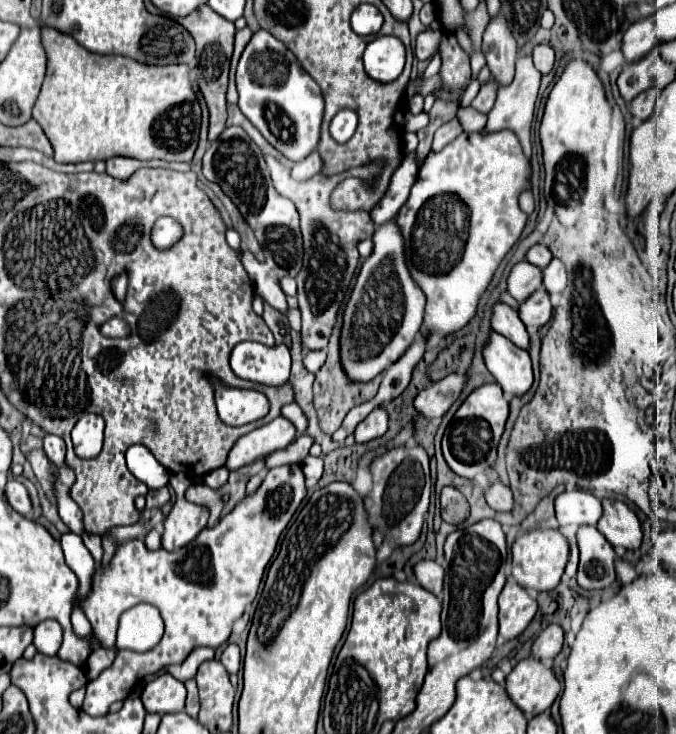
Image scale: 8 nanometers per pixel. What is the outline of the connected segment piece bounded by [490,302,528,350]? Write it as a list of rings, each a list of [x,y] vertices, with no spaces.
[[[496,302],[492,306],[490,324],[492,324],[492,330],[496,330],[498,334],[506,336],[516,346],[520,346],[524,350],[528,348],[528,332],[526,332],[526,326],[518,318],[518,312],[512,310],[508,304]]]

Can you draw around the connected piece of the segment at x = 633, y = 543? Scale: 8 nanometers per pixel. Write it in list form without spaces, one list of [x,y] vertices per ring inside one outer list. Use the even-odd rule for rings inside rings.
[[[602,500],[602,516],[598,520],[598,530],[612,546],[622,546],[626,550],[636,550],[642,542],[640,522],[622,500]]]

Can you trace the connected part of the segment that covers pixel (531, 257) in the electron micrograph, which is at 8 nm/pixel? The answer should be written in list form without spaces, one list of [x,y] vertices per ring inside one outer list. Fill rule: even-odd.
[[[536,244],[536,246],[532,246],[532,248],[528,250],[526,260],[528,260],[530,264],[538,266],[538,268],[546,268],[546,264],[550,264],[550,260],[552,260],[552,254],[550,254],[550,250],[548,250],[546,246]]]

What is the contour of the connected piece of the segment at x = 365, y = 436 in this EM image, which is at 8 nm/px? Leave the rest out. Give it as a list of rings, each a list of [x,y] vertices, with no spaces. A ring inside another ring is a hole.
[[[374,408],[368,418],[364,422],[358,424],[354,436],[356,436],[356,442],[368,442],[368,440],[374,440],[378,436],[382,436],[384,432],[388,430],[388,414],[384,408]]]

